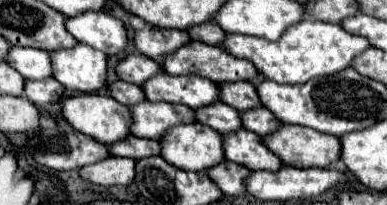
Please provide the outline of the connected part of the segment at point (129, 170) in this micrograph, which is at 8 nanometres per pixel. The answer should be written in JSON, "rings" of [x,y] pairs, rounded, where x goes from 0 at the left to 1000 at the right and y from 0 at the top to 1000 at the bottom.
{"rings":[[[284,761],[274,771],[274,790],[217,810],[217,829],[207,829],[207,859],[264,907],[331,907],[351,859],[351,780]]]}

